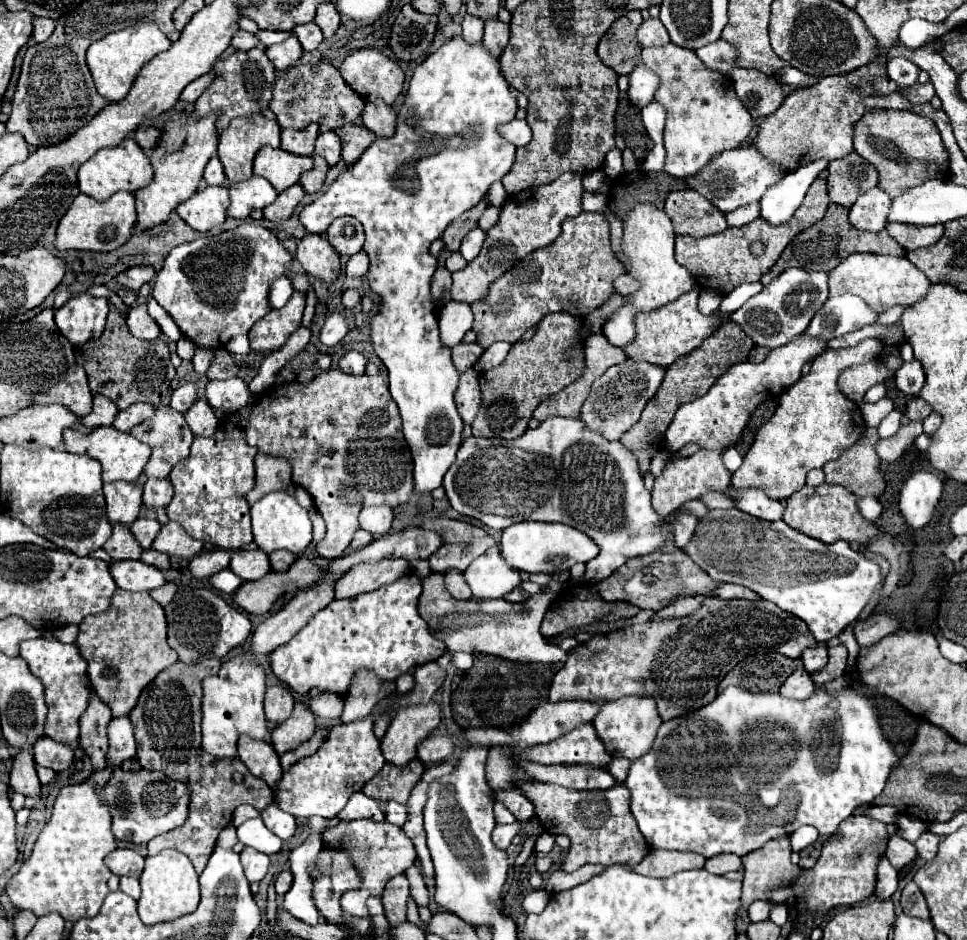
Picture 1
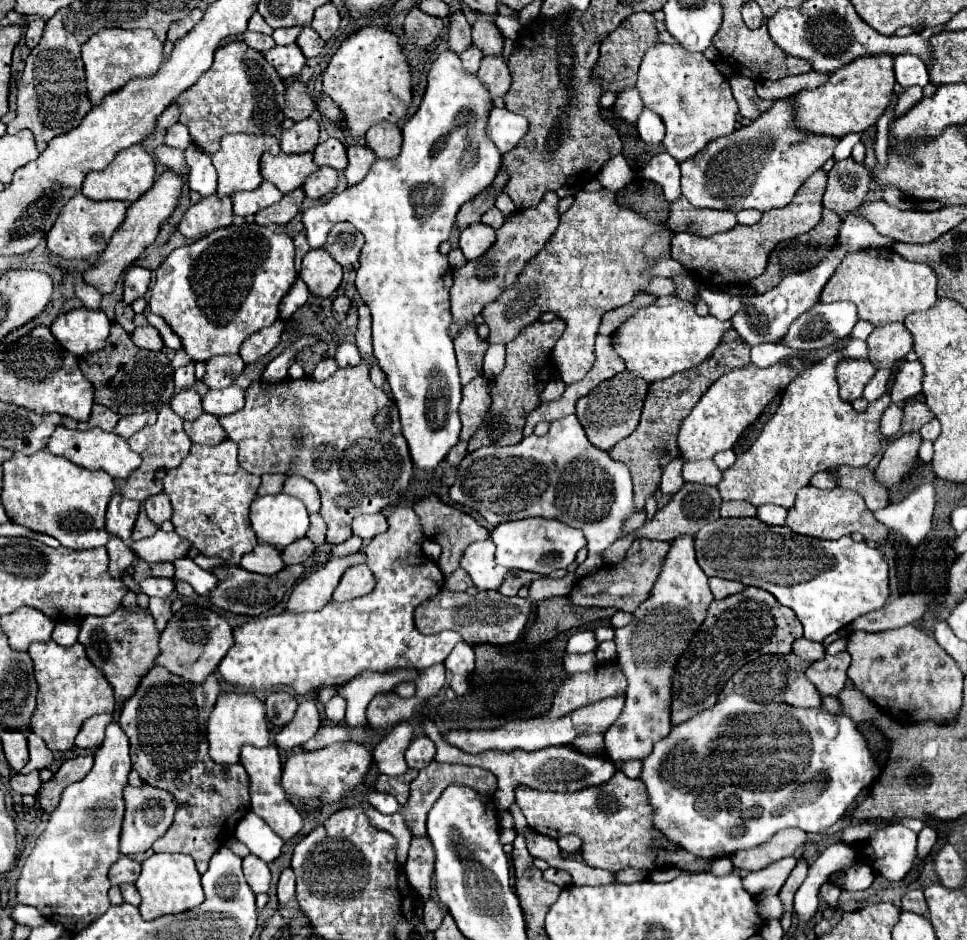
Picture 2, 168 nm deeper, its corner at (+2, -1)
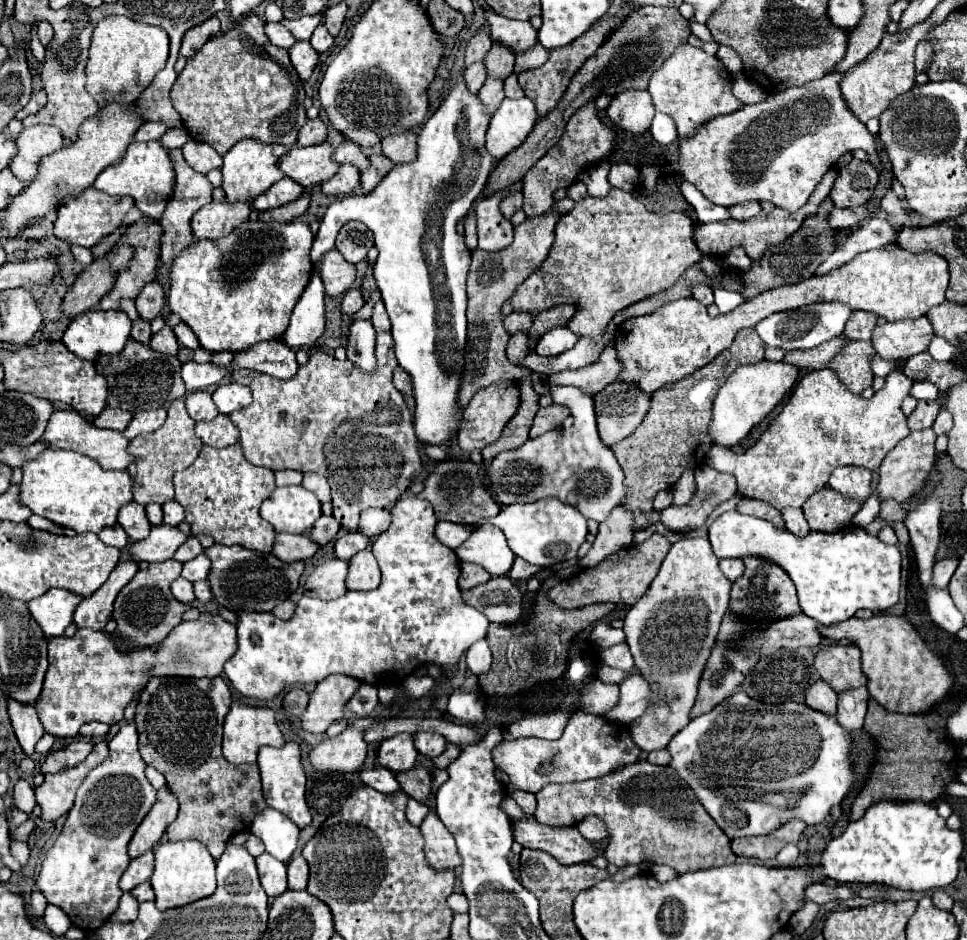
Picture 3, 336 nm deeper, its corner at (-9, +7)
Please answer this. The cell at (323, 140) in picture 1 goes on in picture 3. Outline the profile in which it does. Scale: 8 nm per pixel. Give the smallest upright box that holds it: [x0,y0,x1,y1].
[333,140,369,170]

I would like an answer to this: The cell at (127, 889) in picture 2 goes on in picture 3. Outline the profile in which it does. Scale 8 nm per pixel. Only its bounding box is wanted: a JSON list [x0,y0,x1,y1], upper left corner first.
[131,882,155,902]

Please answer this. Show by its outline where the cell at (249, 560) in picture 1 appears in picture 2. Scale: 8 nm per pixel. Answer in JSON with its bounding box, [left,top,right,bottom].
[240,544,284,574]

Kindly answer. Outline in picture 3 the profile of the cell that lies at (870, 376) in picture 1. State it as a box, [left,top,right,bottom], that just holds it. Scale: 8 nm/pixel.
[827,340,875,394]

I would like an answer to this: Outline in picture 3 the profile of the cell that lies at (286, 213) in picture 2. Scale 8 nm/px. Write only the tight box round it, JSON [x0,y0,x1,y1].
[259,192,311,222]

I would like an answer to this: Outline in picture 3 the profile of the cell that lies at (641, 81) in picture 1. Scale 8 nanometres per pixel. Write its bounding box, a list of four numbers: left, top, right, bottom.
[607,90,655,134]

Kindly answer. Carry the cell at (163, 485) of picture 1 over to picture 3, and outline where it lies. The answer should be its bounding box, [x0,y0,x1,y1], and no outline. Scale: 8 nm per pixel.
[163,500,185,526]

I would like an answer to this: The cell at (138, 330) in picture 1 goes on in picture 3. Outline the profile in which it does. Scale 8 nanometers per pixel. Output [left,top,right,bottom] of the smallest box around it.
[149,326,179,356]

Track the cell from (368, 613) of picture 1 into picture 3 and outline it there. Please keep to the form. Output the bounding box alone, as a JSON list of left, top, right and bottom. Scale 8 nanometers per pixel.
[225,496,487,702]

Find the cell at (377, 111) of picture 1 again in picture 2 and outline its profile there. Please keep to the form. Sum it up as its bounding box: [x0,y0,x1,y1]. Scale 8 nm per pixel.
[366,120,402,158]

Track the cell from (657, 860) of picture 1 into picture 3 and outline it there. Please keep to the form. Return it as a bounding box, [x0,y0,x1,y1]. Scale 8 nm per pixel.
[501,796,529,822]

